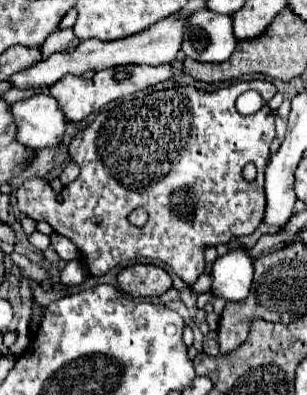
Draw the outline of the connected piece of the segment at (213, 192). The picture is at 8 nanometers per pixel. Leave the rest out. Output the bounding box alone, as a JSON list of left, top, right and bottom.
[17,79,277,285]

